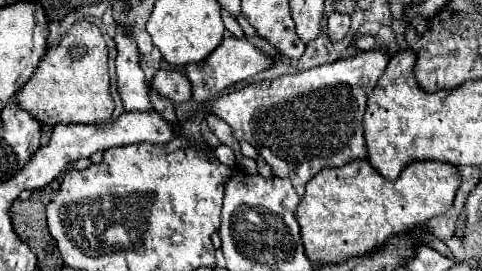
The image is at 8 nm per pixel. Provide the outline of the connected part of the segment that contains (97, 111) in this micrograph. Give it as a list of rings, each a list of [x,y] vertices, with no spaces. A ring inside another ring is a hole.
[[[87,20],[75,22],[61,38],[61,42],[45,52],[39,68],[19,90],[17,102],[23,110],[29,110],[41,124],[105,124],[109,120],[109,106],[115,106],[115,102],[109,92],[107,44],[101,30]],[[71,110],[81,112],[69,114]]]

